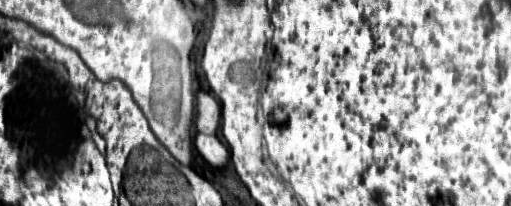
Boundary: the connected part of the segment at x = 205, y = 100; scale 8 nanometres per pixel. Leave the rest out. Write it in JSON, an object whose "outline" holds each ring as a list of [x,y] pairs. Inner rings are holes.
{"outline":[[[200,90],[198,92],[198,104],[196,104],[196,116],[194,116],[194,126],[198,132],[204,134],[216,134],[216,128],[220,124],[220,104],[218,100]]]}

